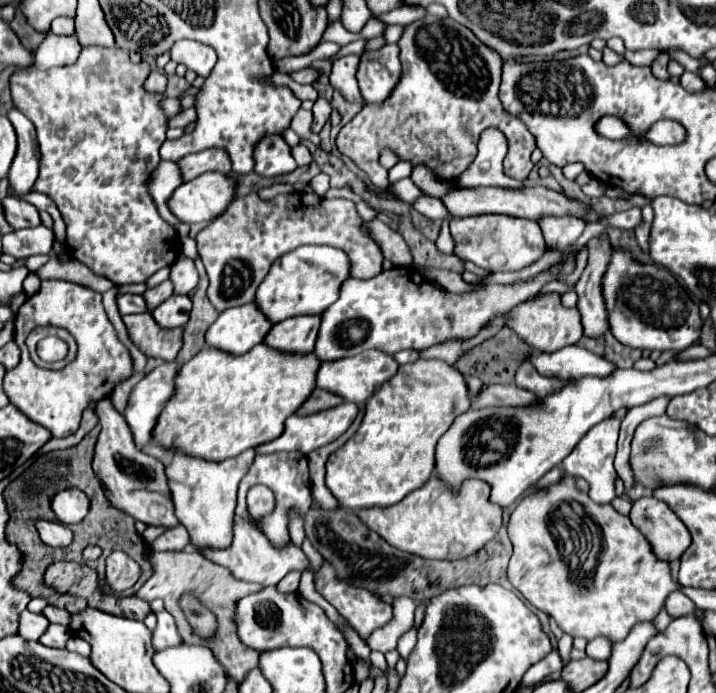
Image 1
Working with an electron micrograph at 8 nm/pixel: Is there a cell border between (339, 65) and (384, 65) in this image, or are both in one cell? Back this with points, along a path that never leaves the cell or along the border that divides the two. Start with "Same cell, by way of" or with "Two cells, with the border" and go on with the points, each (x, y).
Two cells, with the border (361, 55), (361, 61), (358, 67), (356, 77), (358, 80), (359, 90), (362, 92), (362, 95), (364, 96), (364, 99), (367, 102)

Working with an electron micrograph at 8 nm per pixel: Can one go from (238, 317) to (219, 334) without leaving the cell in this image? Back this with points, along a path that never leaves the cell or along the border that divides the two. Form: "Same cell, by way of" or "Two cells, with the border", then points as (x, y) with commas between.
Same cell, by way of (234, 332)

